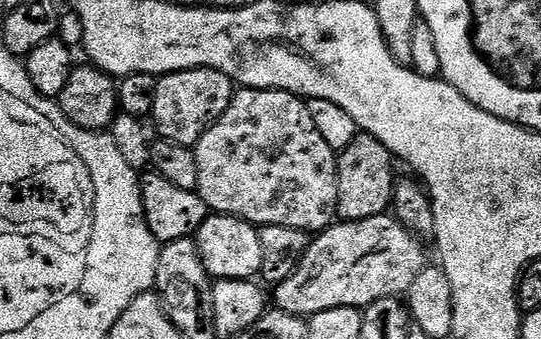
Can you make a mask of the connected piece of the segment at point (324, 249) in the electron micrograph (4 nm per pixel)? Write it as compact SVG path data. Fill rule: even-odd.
M381 213L372 219L359 221L342 221L328 229L322 230L311 240L304 259L279 285L273 286L272 301L283 313L291 313L293 317L309 319L320 311L332 311L336 307L352 307L359 311L380 299L389 297L401 298L410 292L416 275L428 264L426 253L422 250L423 242L413 237L393 215Z

